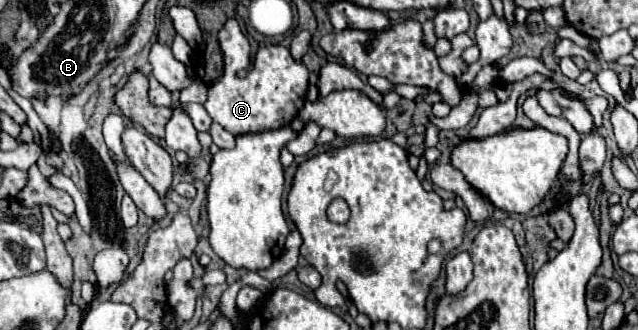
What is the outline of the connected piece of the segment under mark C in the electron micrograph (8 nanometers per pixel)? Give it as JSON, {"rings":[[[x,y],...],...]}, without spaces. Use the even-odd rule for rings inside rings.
{"rings":[[[229,19],[217,35],[219,47],[225,59],[225,73],[209,87],[209,97],[205,103],[207,113],[215,123],[231,131],[233,135],[261,133],[287,127],[305,103],[309,71],[303,63],[293,61],[287,47],[269,45],[261,47],[249,65],[249,41],[243,35],[239,23]],[[245,71],[245,75],[237,75]],[[271,111],[271,113],[269,113]]]}

